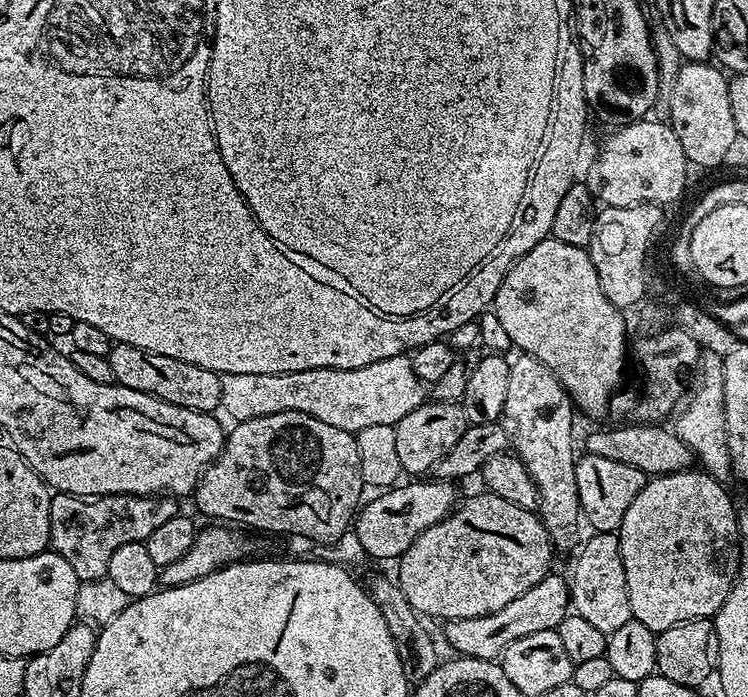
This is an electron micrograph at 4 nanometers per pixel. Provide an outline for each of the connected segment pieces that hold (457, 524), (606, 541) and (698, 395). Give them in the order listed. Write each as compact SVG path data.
M480 490L477 496L463 500L437 524L422 530L422 534L414 538L414 542L398 561L398 583L410 606L444 622L478 618L494 610L502 610L506 602L514 602L518 594L526 594L526 590L530 590L538 582L542 582L544 576L549 575L548 563L551 562L554 551L544 523L535 511L514 506L514 502L506 502L506 498L498 498L487 490Z
M598 532L589 537L572 564L570 604L575 615L586 618L586 622L607 634L618 630L618 626L626 626L626 622L632 619L630 594L626 590L626 566L622 566L622 550L617 533Z
M704 352L701 355L700 371L702 370L702 376L698 390L689 398L688 402L685 401L685 410L681 409L677 413L675 417L677 420L672 424L674 433L690 446L703 471L721 482L727 481L732 471L730 450L726 448L726 414L722 408L723 365L724 357L718 354Z

